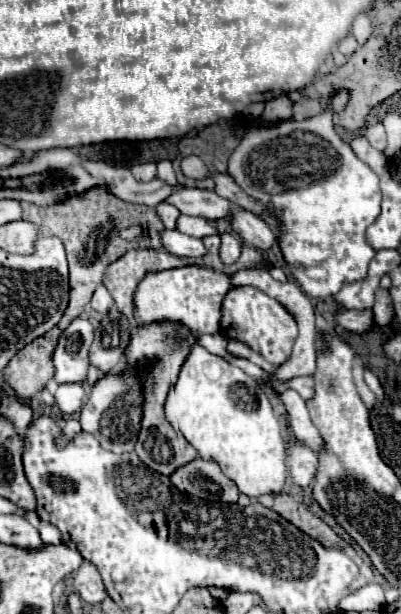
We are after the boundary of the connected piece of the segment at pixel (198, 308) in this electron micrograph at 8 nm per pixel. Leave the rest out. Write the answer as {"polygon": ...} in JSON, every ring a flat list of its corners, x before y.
{"polygon":[[191,265,181,269,169,269,161,273,149,273,137,287,137,321,141,323,181,323,193,333,217,333,221,321,221,301,229,291,231,281,225,273,209,267]]}

